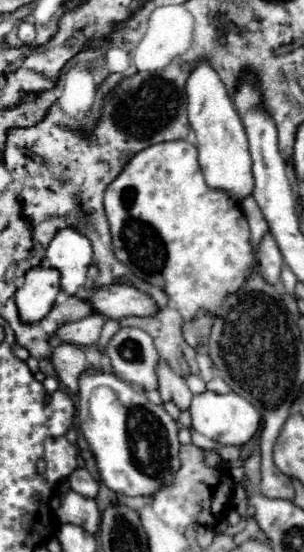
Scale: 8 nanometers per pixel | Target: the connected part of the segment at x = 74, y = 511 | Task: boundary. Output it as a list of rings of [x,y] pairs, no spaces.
[[[68,491],[62,495],[60,507],[54,511],[60,523],[74,523],[84,527],[88,533],[96,533],[100,525],[100,511],[94,499],[88,499],[76,491]]]

